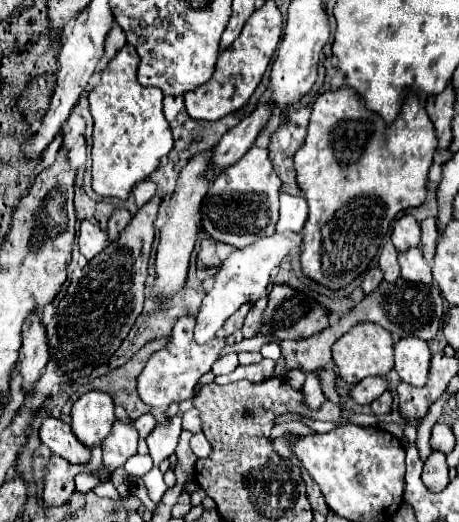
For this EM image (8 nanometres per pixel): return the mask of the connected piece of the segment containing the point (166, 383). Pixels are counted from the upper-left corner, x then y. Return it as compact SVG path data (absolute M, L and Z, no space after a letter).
M187 314L187 316L179 318L175 322L173 330L171 330L167 346L161 348L159 352L155 352L149 358L145 370L137 378L139 396L149 406L149 414L153 414L157 424L169 422L167 408L173 402L183 402L183 400L189 400L193 396L193 388L197 386L199 378L205 372L211 370L213 362L219 358L219 354L221 354L221 350L225 346L225 340L221 340L221 338L213 338L213 340L209 340L205 344L197 344L193 340L193 326L195 326L195 316L193 314Z

